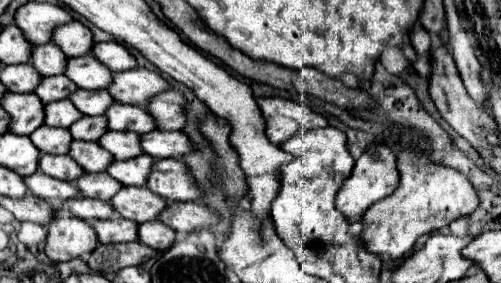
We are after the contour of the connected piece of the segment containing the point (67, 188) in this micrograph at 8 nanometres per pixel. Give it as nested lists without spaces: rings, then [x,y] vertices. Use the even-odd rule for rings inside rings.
[[[40,170],[34,172],[32,176],[26,176],[24,184],[32,194],[36,194],[38,198],[44,198],[44,200],[56,202],[56,200],[68,200],[72,196],[80,196],[80,192],[76,192],[76,186],[72,182],[56,180],[52,176],[42,174]]]

